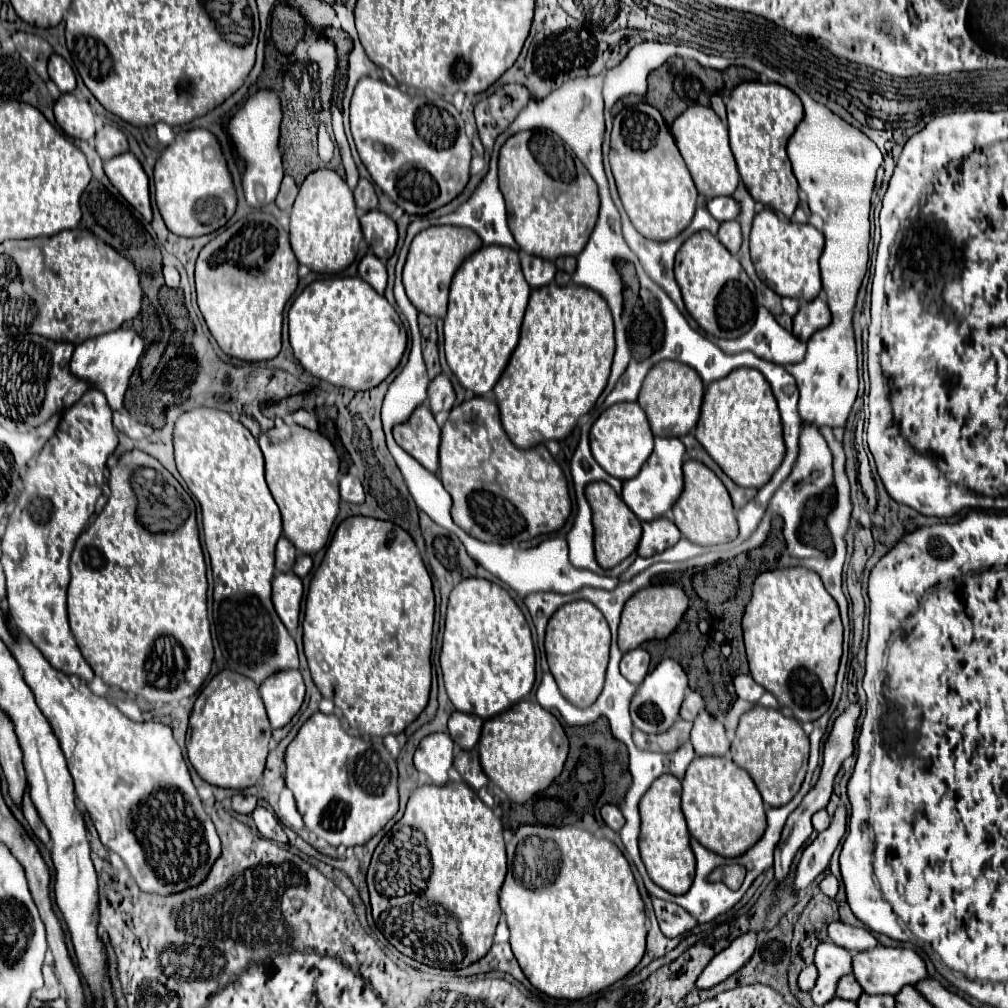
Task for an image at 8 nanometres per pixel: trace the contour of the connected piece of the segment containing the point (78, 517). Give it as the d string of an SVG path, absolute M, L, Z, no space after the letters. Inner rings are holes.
M89 389L73 407L63 411L57 433L45 443L43 451L37 457L35 467L31 467L23 479L23 493L17 499L13 513L9 515L7 531L1 537L1 563L7 577L7 603L9 617L13 619L19 633L29 637L33 645L45 655L45 659L59 671L67 675L79 675L83 681L93 679L93 671L83 659L75 637L67 621L67 585L69 585L69 557L75 545L75 539L81 535L89 517L95 511L95 501L101 495L103 471L107 457L117 447L117 431L111 421L111 409L101 393Z

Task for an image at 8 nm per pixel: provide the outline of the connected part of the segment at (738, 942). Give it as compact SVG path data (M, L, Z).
M749 931L749 933L743 933L741 937L737 937L725 951L721 951L717 957L713 957L713 961L705 967L705 971L697 979L697 989L709 989L709 987L725 981L725 977L729 977L737 969L741 969L753 955L755 945L757 945L755 931Z

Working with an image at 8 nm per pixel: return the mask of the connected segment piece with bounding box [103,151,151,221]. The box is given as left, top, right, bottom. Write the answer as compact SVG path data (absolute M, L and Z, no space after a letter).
M127 151L103 163L105 175L113 187L133 205L147 221L151 221L151 201L149 201L149 179L137 161L137 157Z

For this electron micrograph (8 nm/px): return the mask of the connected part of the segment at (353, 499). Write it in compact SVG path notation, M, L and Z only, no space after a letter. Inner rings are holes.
M345 475L341 479L341 499L347 503L361 504L365 500L365 492L361 481L353 475Z

